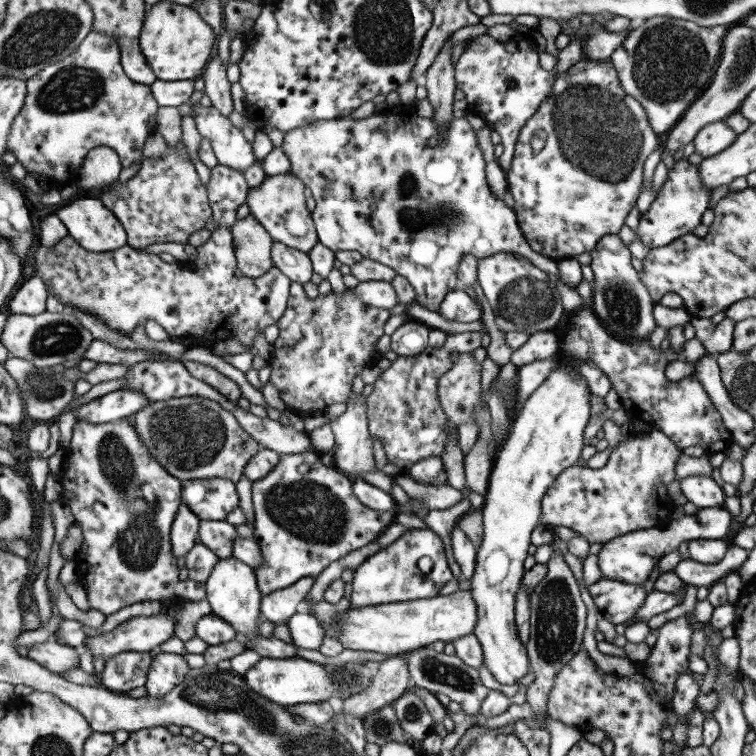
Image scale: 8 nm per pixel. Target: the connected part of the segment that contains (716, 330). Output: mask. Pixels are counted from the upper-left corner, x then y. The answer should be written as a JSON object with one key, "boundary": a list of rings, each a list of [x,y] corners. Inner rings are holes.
{"boundary":[[[691,316],[689,325],[694,329],[693,336],[701,342],[705,353],[715,356],[732,349],[732,330],[735,323],[727,317],[718,324],[713,324],[709,318]]]}

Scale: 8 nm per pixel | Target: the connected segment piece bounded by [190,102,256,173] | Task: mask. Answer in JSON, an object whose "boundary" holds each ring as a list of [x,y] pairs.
{"boundary":[[[199,102],[190,103],[190,108],[196,130],[209,141],[218,164],[242,173],[256,162],[250,143],[226,116],[211,106],[201,106]]]}

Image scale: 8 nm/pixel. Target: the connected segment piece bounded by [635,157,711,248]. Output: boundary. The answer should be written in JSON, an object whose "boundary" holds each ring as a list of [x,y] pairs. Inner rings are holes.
{"boundary":[[[682,157],[674,162],[673,168],[667,171],[665,180],[663,180],[653,202],[644,213],[640,214],[635,231],[636,238],[643,241],[647,247],[665,246],[669,242],[673,242],[673,239],[691,233],[697,224],[701,224],[701,214],[709,209],[711,189],[703,185],[697,168],[697,165],[689,164],[686,158]]]}

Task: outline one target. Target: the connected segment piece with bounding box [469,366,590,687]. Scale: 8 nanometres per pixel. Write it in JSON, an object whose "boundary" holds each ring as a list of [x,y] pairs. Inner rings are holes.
{"boundary":[[[558,366],[529,394],[517,417],[508,426],[507,438],[500,444],[493,458],[488,476],[489,485],[483,496],[484,502],[478,509],[482,515],[482,539],[476,548],[475,568],[469,578],[469,593],[477,605],[477,618],[472,633],[482,649],[484,666],[491,676],[505,687],[517,684],[517,680],[529,672],[526,648],[519,641],[514,623],[515,593],[524,573],[522,566],[530,544],[529,534],[539,523],[540,501],[549,485],[561,471],[573,465],[579,458],[579,452],[584,446],[584,429],[589,420],[590,391],[586,381],[576,374],[570,374],[568,368]]]}

